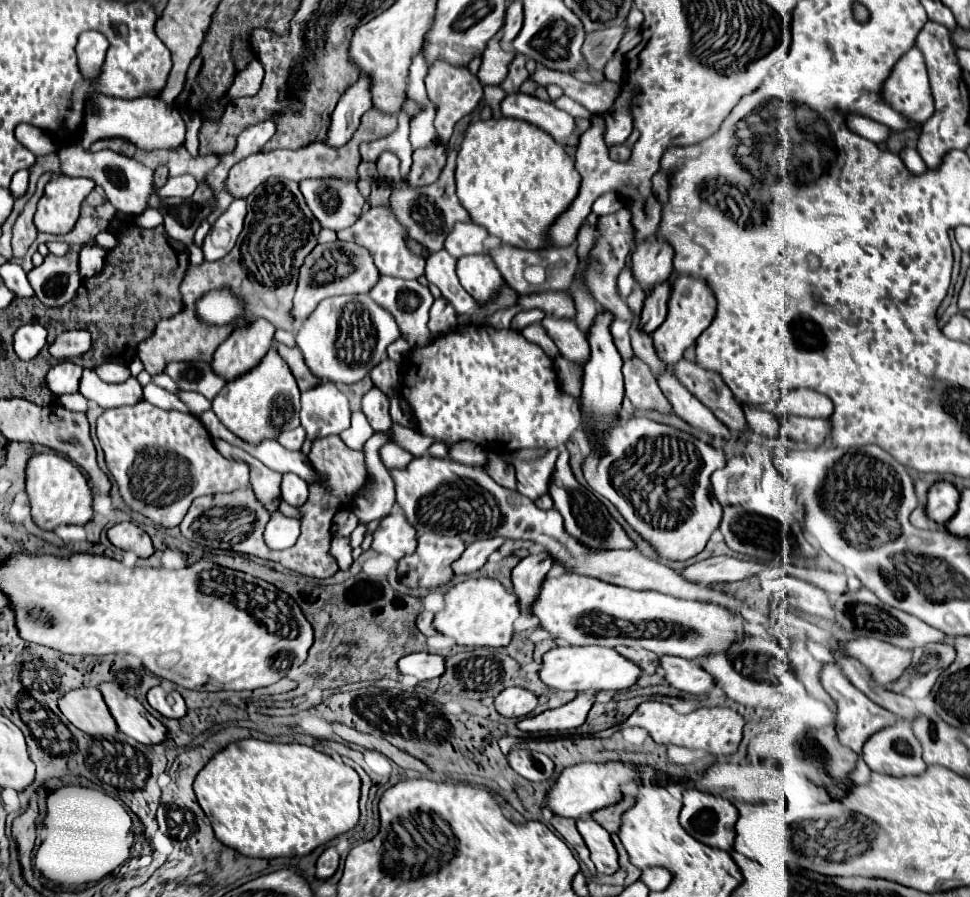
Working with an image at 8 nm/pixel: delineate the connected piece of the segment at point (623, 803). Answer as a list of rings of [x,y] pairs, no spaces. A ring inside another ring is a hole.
[[[625,795],[619,803],[607,805],[607,809],[597,809],[595,813],[591,813],[591,817],[599,825],[603,825],[603,829],[607,829],[609,833],[617,833],[617,829],[619,829],[619,817],[621,817],[619,813],[623,813],[623,809],[631,807],[631,803],[633,803],[633,797]]]

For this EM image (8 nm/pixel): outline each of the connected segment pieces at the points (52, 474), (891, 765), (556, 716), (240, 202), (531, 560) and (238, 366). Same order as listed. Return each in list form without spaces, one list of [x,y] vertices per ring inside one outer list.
[[[41,453],[31,457],[27,465],[27,495],[31,513],[41,529],[53,531],[59,525],[85,525],[93,517],[93,491],[87,477],[75,463],[55,453]]]
[[[897,721],[893,727],[871,735],[869,741],[863,745],[861,757],[865,759],[865,763],[869,765],[871,771],[897,775],[897,777],[899,775],[921,775],[927,769],[927,765],[921,759],[921,745],[915,739],[909,723],[905,723],[905,721]]]
[[[577,695],[573,701],[557,707],[543,711],[541,715],[535,717],[523,717],[517,721],[517,727],[521,731],[565,731],[565,729],[575,729],[585,723],[587,713],[593,705],[593,699],[587,695]]]
[[[235,199],[229,209],[215,221],[213,229],[209,231],[201,247],[207,261],[223,259],[233,249],[243,229],[246,214],[245,199]]]
[[[541,551],[523,557],[513,569],[515,595],[519,597],[519,607],[527,617],[531,617],[531,601],[539,597],[539,585],[543,583],[543,577],[547,577],[551,565],[553,559],[545,551]]]
[[[263,317],[253,319],[251,329],[233,329],[215,351],[211,367],[227,381],[237,379],[239,373],[253,369],[271,349],[273,333],[275,327]]]

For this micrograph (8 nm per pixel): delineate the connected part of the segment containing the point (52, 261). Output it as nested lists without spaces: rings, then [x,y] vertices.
[[[71,247],[63,257],[49,253],[39,267],[27,273],[35,295],[45,307],[61,307],[75,297],[81,285],[79,251],[81,247]]]

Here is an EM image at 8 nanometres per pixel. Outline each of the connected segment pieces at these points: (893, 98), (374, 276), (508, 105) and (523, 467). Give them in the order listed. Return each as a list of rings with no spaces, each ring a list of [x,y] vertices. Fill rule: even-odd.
[[[917,47],[909,49],[895,63],[889,77],[883,81],[881,97],[911,122],[922,123],[931,117],[933,97],[925,61]]]
[[[339,239],[333,243],[321,243],[309,253],[299,271],[299,285],[293,299],[293,317],[295,321],[303,321],[323,299],[333,295],[367,293],[375,287],[375,281],[379,281],[379,277],[381,273],[375,269],[375,263],[371,261],[371,253],[367,253],[367,249]]]
[[[511,93],[501,103],[505,117],[523,119],[551,133],[561,145],[577,145],[579,135],[575,133],[575,121],[569,113],[563,113],[553,103],[545,103],[527,93]]]
[[[551,449],[543,459],[537,461],[515,461],[517,469],[517,491],[529,499],[537,499],[547,493],[551,473],[555,471],[559,451]]]

